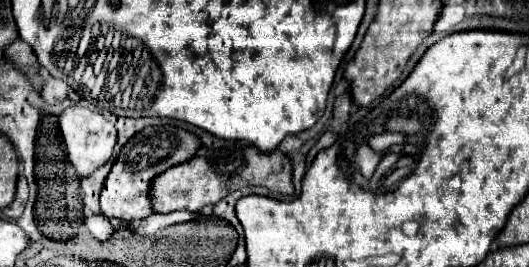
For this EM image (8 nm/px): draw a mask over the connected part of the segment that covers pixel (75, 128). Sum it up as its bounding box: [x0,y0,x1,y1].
[59,105,117,177]

